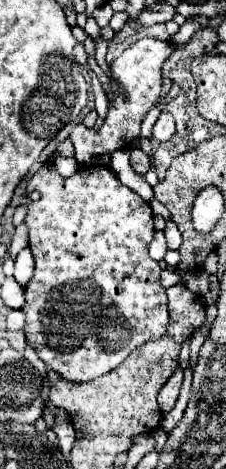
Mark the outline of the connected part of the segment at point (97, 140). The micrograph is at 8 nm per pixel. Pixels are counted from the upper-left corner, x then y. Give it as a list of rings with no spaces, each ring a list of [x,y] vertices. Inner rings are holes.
[[[140,38],[132,46],[128,46],[112,64],[110,64],[110,88],[114,98],[108,100],[108,114],[102,120],[100,128],[86,127],[82,122],[76,124],[70,132],[70,140],[76,148],[76,162],[78,164],[90,164],[92,154],[112,154],[116,150],[128,150],[134,146],[134,140],[140,138],[140,124],[144,116],[156,106],[160,92],[162,92],[162,62],[172,54],[174,46],[168,42],[152,40],[152,38]],[[120,88],[124,88],[126,96],[120,94]]]

